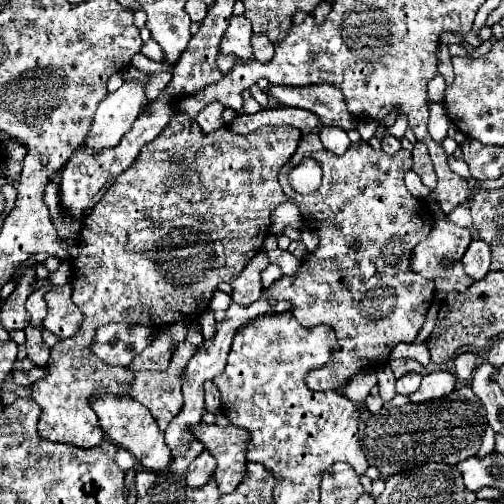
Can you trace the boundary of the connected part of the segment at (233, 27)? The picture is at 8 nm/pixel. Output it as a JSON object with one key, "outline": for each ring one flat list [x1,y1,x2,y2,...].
{"outline":[[231,15,229,27,221,39,221,53,233,53,239,59,247,61,251,53,251,21,243,15]]}

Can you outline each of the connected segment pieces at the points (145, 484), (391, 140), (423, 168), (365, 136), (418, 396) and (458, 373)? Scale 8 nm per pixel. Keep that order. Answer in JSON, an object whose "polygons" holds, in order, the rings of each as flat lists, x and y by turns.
{"polygons":[[[137,471,137,477,135,477,135,487,137,487,137,497,145,497,147,489,155,483,157,479,157,473,153,471]],[[386,135,381,145,383,152,387,155,393,155,402,148,400,140,391,135]],[[417,141,415,149,412,150,412,157,413,171,421,177,423,185,433,191,435,185,437,185,437,175,435,175,435,169,426,145,421,143,421,141]],[[359,121,357,123,357,131,361,135,361,141,365,141,365,143,373,137,375,129,377,129,377,121]],[[449,371,427,373,427,375,423,375,421,387,413,395,409,395,409,401,423,403,423,401,431,401,431,399,441,399,455,389,455,383,457,383,457,379]],[[469,351,467,353,461,353,453,361,453,375,457,379,467,381,471,377,471,373,473,373,475,367,477,367,477,357,473,353,469,353]]]}

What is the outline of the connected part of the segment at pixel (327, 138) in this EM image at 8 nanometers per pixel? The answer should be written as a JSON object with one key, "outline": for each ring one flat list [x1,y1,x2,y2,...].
{"outline":[[321,127,319,137,321,137,323,147,327,147,335,155,343,155,347,151,347,147,351,145,347,133,341,131,341,127]]}

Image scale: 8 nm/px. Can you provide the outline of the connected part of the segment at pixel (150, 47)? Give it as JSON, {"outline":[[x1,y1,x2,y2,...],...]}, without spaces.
{"outline":[[149,39,149,41,145,41,145,43,143,43,141,53,143,53,145,57,149,57,151,61,165,61,165,55,161,53,161,47,159,47,153,39]]}

